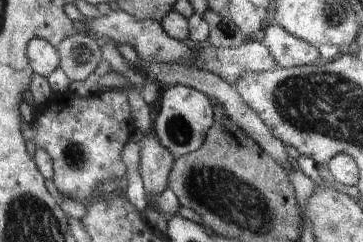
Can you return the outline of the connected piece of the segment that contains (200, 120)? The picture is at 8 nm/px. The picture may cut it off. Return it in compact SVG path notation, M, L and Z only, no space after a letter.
M187 85L163 88L159 100L158 113L152 127L159 142L175 159L201 148L207 133L214 125L215 103L206 94Z

